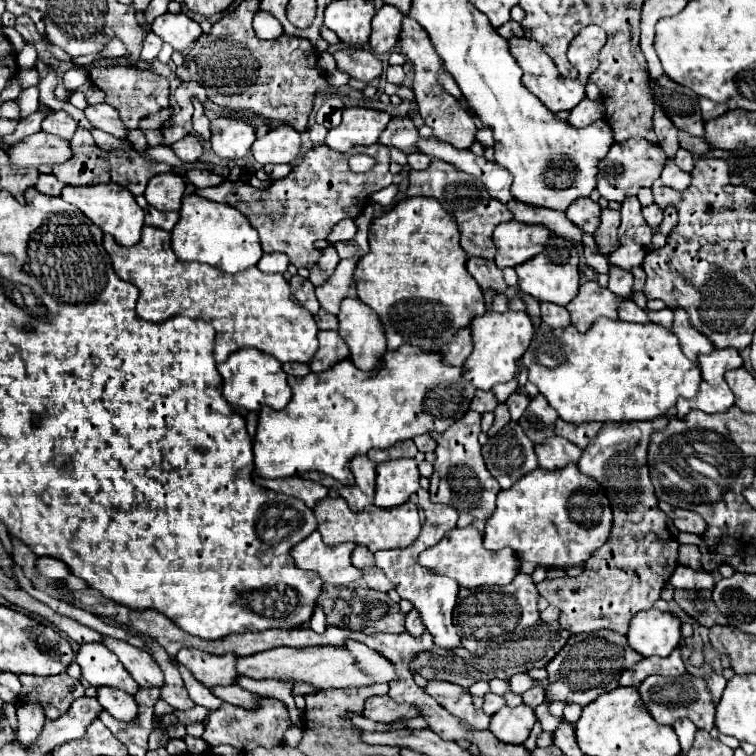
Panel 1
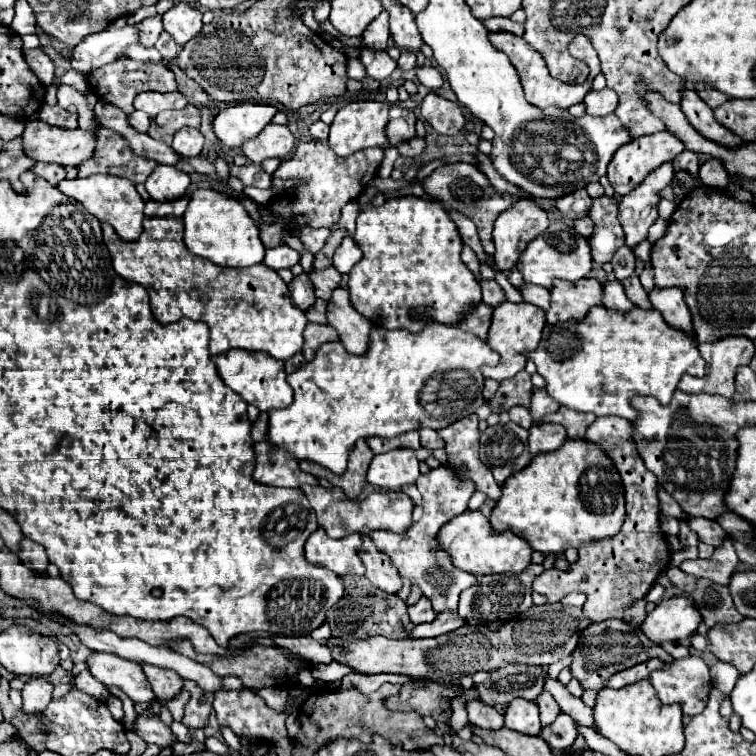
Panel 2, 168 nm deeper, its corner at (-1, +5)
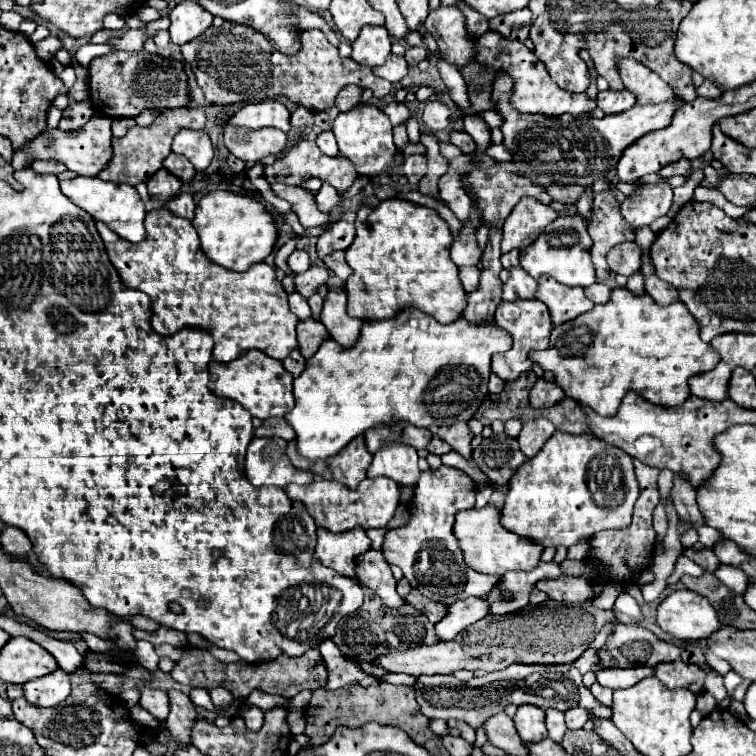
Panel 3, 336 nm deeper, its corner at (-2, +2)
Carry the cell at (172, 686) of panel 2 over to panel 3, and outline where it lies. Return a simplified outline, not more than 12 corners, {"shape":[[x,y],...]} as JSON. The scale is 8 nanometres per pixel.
{"shape":[[168,690],[168,732],[190,744],[196,708],[180,690]]}

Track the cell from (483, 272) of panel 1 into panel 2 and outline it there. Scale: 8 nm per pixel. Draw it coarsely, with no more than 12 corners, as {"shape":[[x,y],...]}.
{"shape":[[463,247],[461,259],[479,275],[479,259],[471,247]]}

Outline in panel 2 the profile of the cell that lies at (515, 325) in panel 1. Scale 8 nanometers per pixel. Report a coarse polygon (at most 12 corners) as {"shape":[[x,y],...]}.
{"shape":[[499,303],[487,343],[501,355],[483,377],[503,381],[525,369],[541,341],[545,311]]}

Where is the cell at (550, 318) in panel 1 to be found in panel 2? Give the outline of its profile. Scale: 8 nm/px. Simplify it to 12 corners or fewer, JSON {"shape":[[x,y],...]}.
{"shape":[[523,283],[523,301],[547,311],[549,291],[545,287]]}

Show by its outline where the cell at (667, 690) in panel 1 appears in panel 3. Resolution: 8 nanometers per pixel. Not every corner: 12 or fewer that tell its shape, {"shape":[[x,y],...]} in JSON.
{"shape":[[682,660],[662,662],[654,676],[670,690],[704,692],[706,672]]}

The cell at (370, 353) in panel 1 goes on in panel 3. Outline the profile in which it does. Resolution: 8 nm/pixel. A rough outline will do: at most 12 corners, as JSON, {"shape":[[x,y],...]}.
{"shape":[[344,290],[328,292],[320,320],[340,346],[354,346],[362,322],[348,316]]}

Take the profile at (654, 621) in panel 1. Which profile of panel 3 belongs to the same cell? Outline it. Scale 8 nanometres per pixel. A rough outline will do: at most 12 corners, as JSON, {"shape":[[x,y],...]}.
{"shape":[[684,588],[660,602],[656,622],[678,640],[720,628],[712,604]]}

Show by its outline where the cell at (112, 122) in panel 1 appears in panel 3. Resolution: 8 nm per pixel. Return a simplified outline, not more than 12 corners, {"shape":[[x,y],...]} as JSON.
{"shape":[[174,154],[164,160],[164,168],[182,182],[196,174],[188,158]]}

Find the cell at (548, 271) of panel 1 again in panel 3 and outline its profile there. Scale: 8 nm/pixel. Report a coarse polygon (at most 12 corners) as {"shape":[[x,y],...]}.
{"shape":[[580,216],[556,218],[520,250],[534,278],[596,282],[592,238]]}

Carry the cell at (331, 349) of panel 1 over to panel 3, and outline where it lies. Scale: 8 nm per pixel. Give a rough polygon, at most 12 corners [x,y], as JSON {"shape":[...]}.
{"shape":[[316,320],[298,324],[298,344],[308,360],[330,338],[326,326]]}

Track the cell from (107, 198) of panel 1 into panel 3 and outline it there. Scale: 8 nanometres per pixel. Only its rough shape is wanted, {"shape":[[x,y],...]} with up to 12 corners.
{"shape":[[76,176],[60,188],[120,238],[142,242],[146,208],[134,186]]}

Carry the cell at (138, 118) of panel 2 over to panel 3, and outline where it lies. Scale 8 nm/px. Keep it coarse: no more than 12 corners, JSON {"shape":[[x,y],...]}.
{"shape":[[134,118],[112,120],[112,134],[124,136],[136,124]]}

